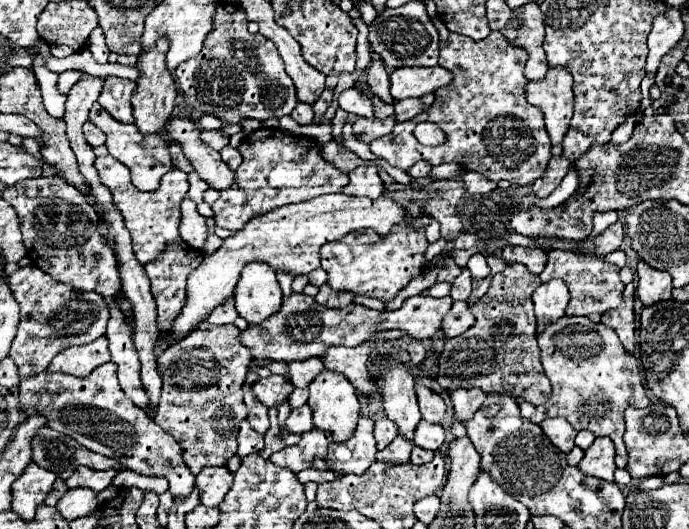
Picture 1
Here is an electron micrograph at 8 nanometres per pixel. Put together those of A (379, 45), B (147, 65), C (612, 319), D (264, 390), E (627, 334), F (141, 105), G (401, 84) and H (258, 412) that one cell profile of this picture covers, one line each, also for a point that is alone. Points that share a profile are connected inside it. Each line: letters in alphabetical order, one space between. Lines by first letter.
A
B F
C E
D
G
H

